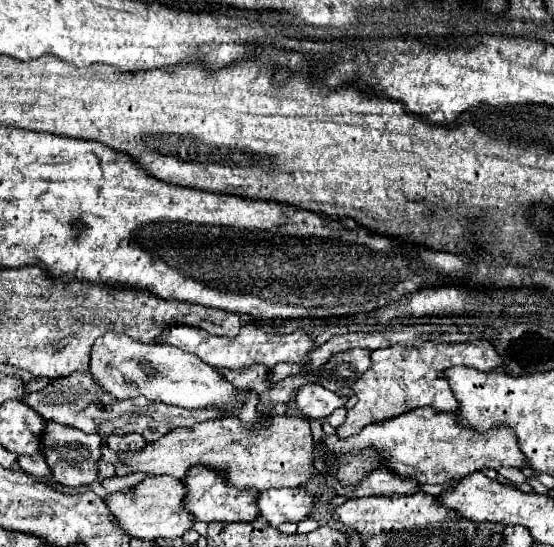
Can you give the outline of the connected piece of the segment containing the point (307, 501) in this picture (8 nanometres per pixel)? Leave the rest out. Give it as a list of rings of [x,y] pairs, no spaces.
[[[280,488],[260,492],[258,500],[260,516],[272,526],[278,528],[284,522],[300,522],[312,514],[314,498],[304,488]]]

